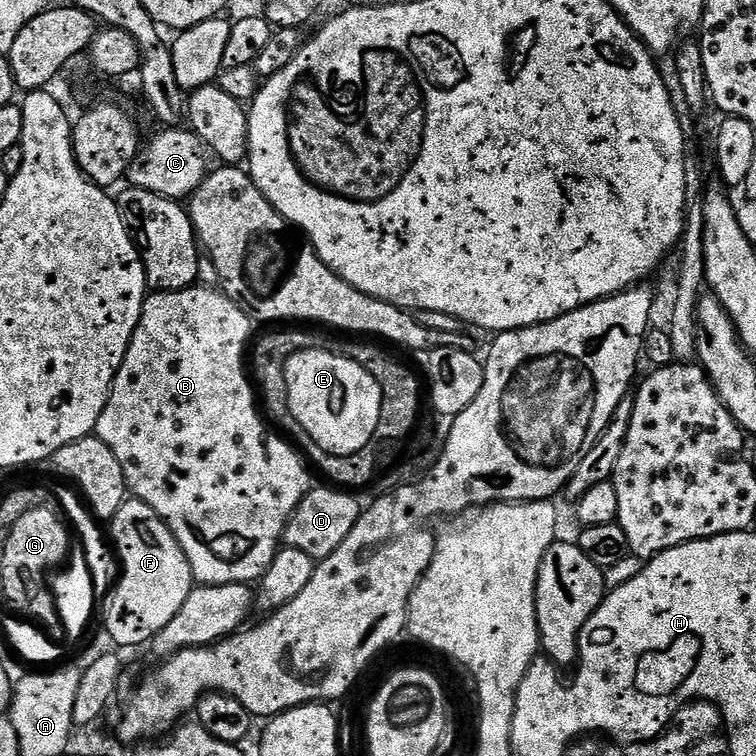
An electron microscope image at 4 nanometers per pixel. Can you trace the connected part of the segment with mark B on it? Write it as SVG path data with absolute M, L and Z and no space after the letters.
M193 286L177 292L152 292L145 296L140 321L130 338L126 358L122 358L122 366L112 383L112 393L106 402L106 410L102 410L102 418L98 418L96 423L94 434L102 442L106 442L110 450L114 450L114 458L118 458L118 463L122 465L122 474L128 483L129 493L135 499L146 502L150 510L160 515L164 525L171 530L174 538L182 546L192 567L193 577L200 584L248 584L259 581L281 547L288 519L292 517L304 495L310 491L309 465L302 459L301 453L287 439L279 440L274 433L268 432L267 426L264 425L265 417L258 407L258 400L246 371L246 349L253 339L252 324L254 325L253 317L245 309L229 296L225 296L223 291L215 288Z

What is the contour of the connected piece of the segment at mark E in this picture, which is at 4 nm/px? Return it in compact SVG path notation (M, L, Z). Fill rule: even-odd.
M320 346L302 350L286 362L286 390L292 417L300 423L305 436L314 438L314 442L322 446L322 450L326 450L329 456L349 456L373 443L384 395L380 389L380 381L365 368L348 356L327 352Z

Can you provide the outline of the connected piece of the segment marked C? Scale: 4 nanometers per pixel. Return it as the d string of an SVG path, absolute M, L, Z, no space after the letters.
M168 126L160 131L164 132L158 133L149 144L147 141L134 158L128 168L127 183L177 202L187 201L210 171L210 164L204 161L205 146L199 136L187 127Z

